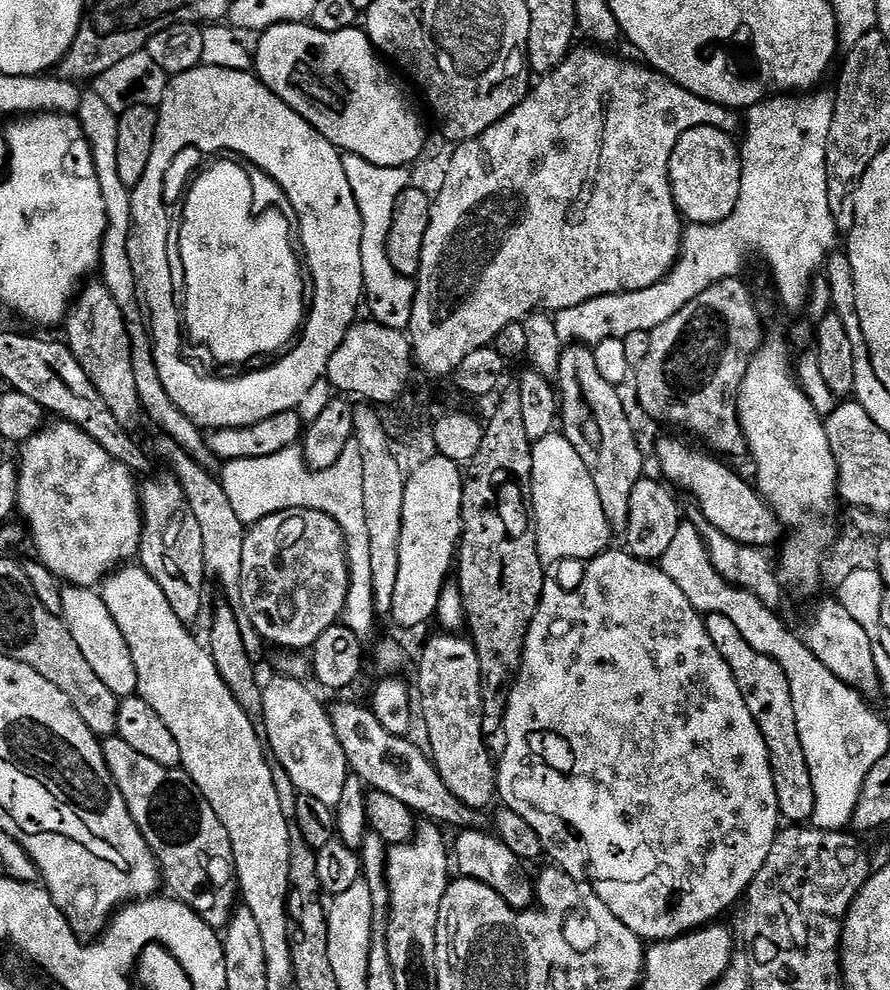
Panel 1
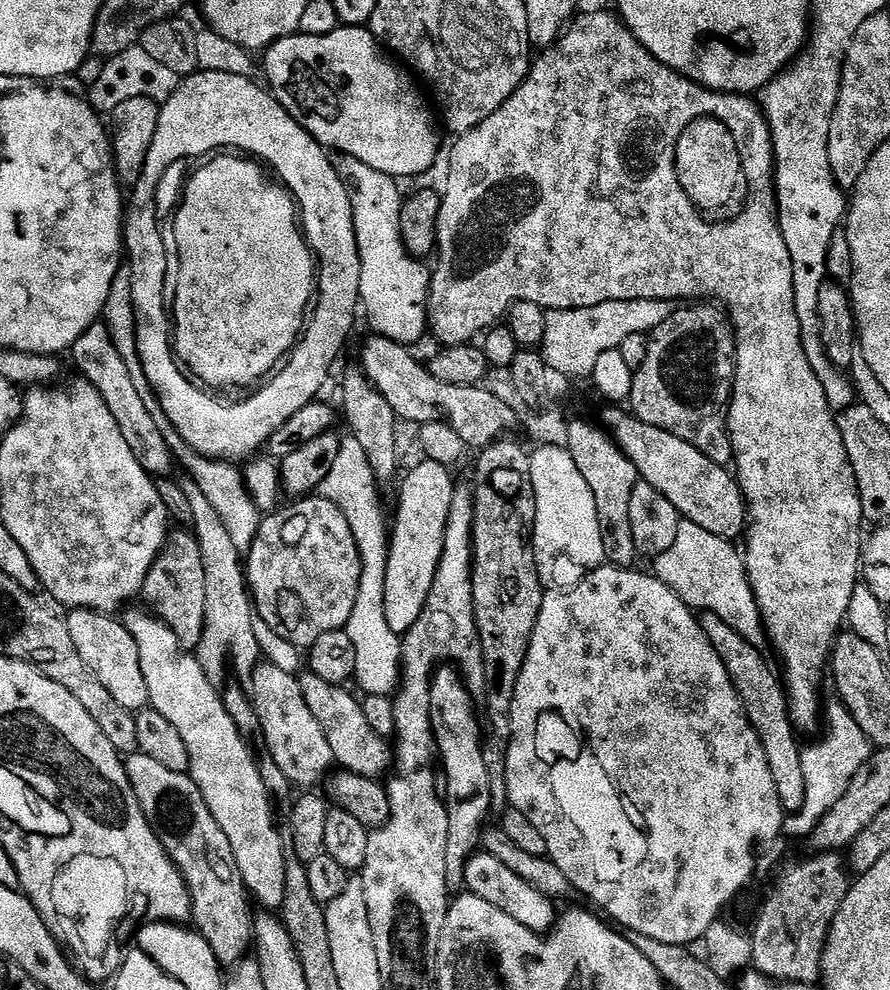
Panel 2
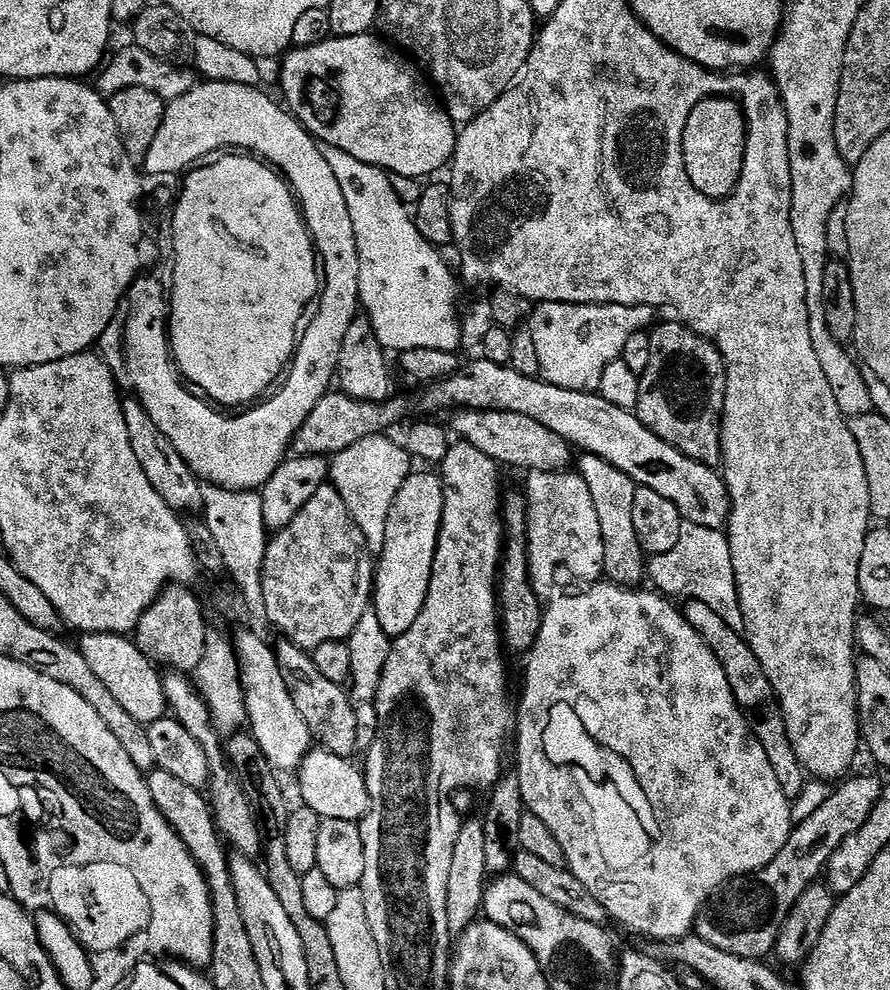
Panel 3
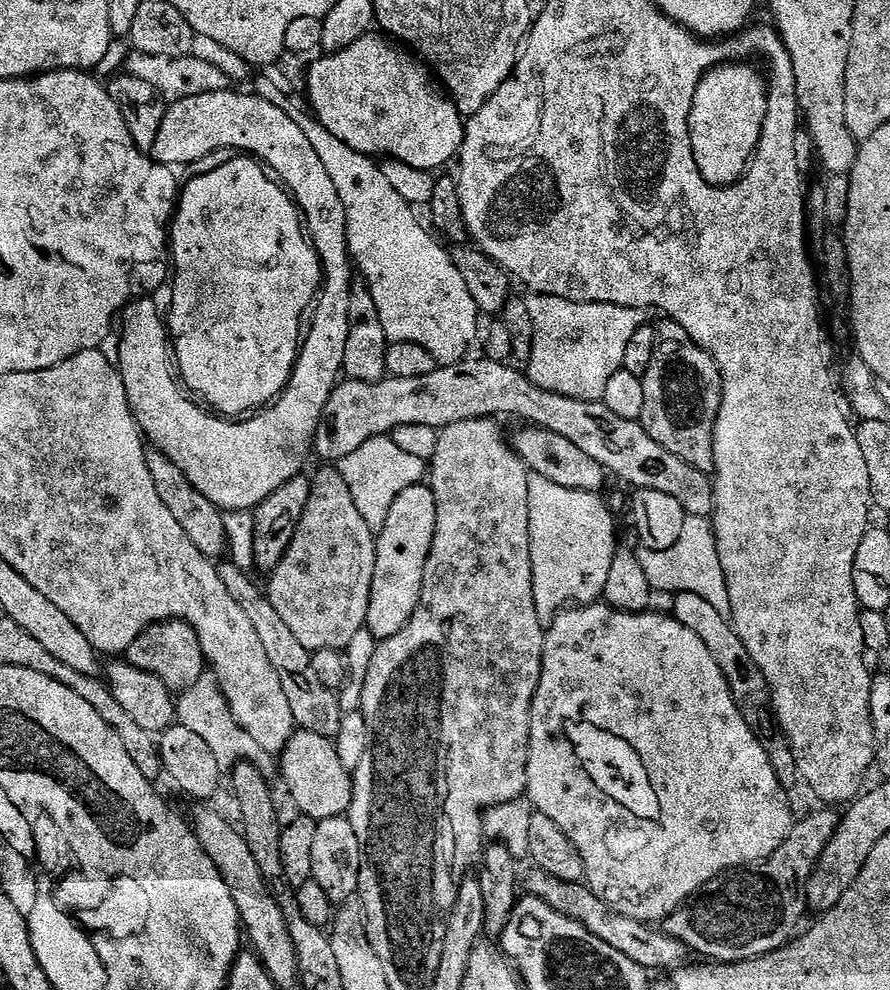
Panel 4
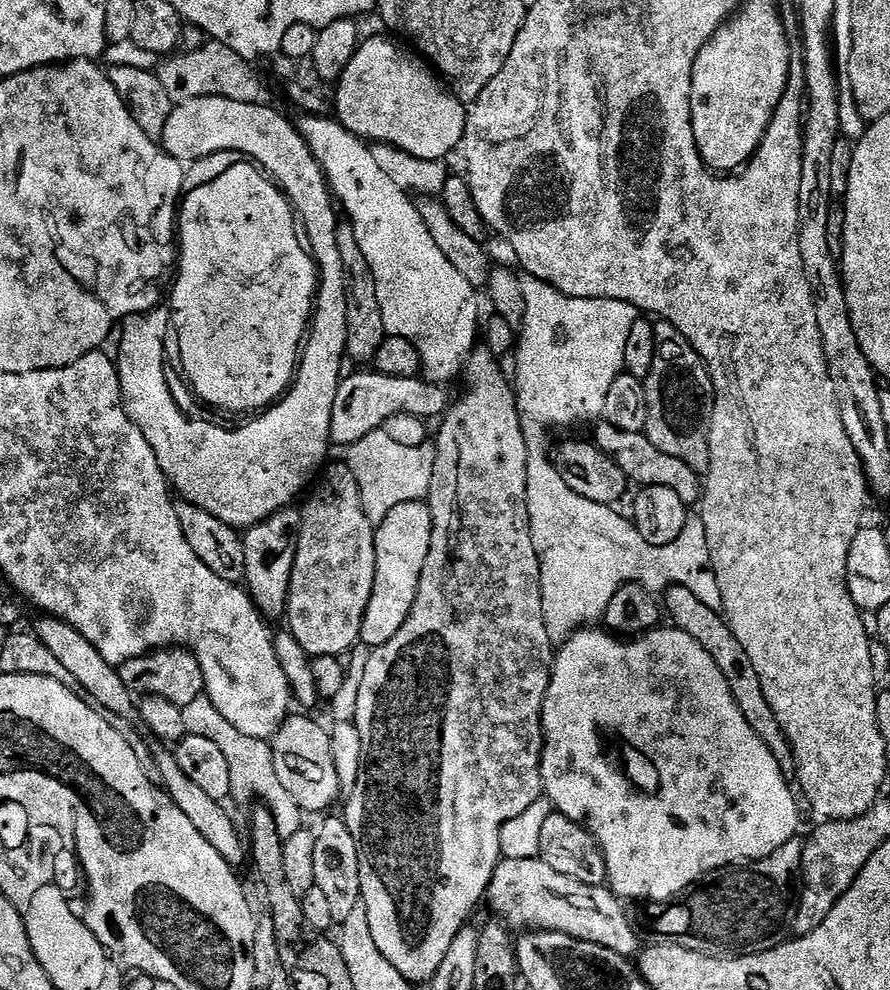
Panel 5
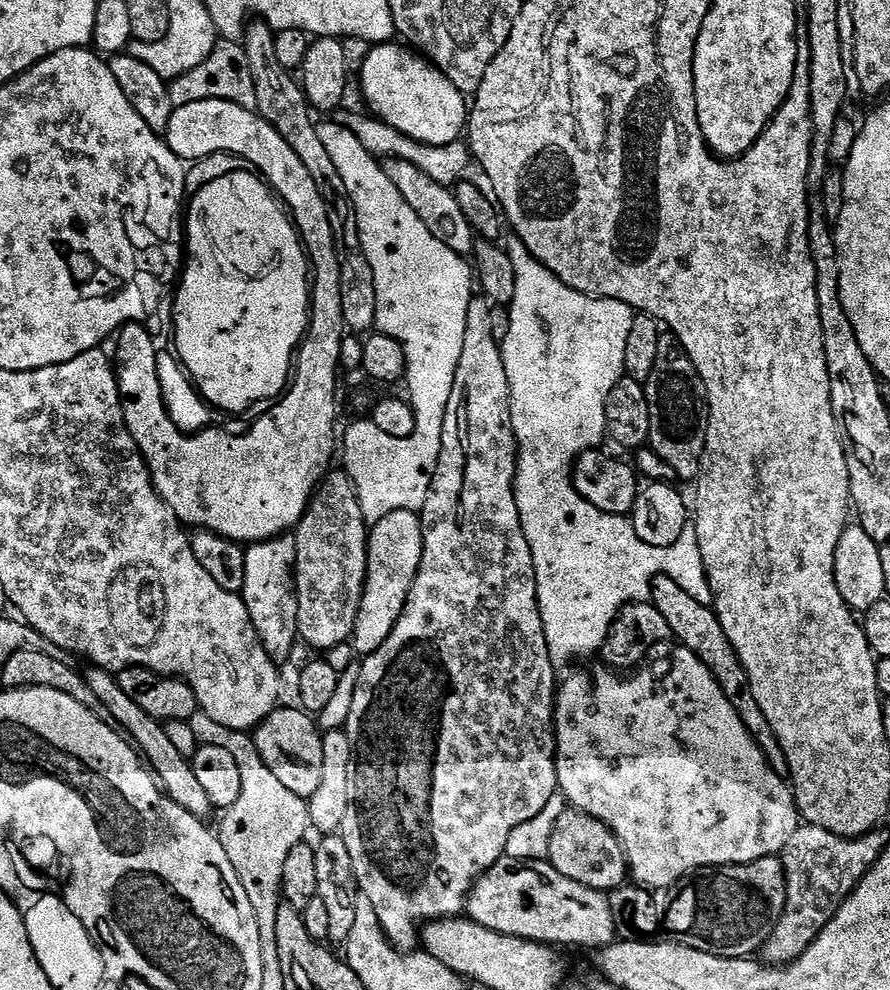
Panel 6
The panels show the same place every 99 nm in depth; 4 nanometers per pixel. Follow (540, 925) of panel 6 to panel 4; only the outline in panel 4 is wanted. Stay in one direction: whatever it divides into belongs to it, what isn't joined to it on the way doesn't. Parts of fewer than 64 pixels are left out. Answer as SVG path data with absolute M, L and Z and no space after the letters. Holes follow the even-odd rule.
M539 870L533 871L533 873L528 880L527 895L537 896L539 900L546 902L554 910L574 918L574 922L586 926L586 930L590 930L590 934L602 938L602 942L606 942L609 946L614 946L614 950L626 954L626 958L630 958L630 962L638 962L638 966L649 970L655 970L655 968L675 970L689 963L690 950L685 944L678 942L678 938L670 938L659 927L643 924L634 918L626 918L626 914L618 914L583 883L567 884L565 880L548 876Z

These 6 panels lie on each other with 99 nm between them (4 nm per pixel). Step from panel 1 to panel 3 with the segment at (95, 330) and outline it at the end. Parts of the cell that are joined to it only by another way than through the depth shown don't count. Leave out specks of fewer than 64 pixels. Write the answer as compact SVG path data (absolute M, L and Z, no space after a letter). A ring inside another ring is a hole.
M128 398L124 400L124 417L126 418L126 430L130 434L130 446L134 446L134 454L138 454L138 462L142 462L142 470L146 470L146 478L150 478L150 486L162 494L162 502L170 506L178 514L200 514L204 511L204 499L202 490L204 484L200 477L196 476L186 466L182 454L174 450L174 446L158 430L154 418L146 414L146 410L140 405L139 400Z

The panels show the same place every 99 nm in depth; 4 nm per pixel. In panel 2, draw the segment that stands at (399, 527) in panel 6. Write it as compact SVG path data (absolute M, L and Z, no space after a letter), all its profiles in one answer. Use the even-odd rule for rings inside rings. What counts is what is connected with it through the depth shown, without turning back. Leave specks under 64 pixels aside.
M421 459L417 468L408 472L400 484L400 501L396 504L396 520L390 524L390 547L386 566L386 623L394 634L403 637L414 622L422 618L426 598L430 598L430 586L442 558L442 546L446 534L446 518L450 518L450 502L457 485L452 481L449 465Z

